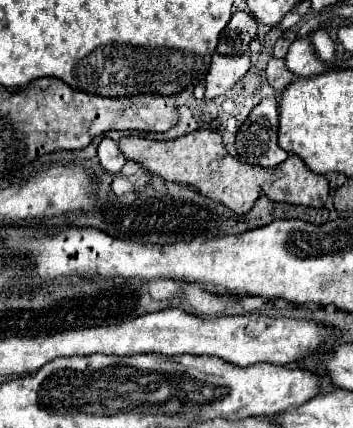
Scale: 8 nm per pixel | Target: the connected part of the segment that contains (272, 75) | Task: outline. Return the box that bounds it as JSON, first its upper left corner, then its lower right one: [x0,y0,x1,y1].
[265,57,295,91]

